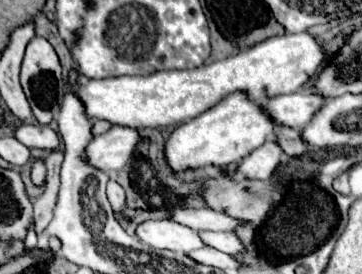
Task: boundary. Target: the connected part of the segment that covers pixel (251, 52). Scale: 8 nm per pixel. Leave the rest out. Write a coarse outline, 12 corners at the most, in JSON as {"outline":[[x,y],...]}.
{"outline":[[307,32],[193,70],[81,80],[89,120],[183,124],[227,94],[297,92],[329,56]]}

